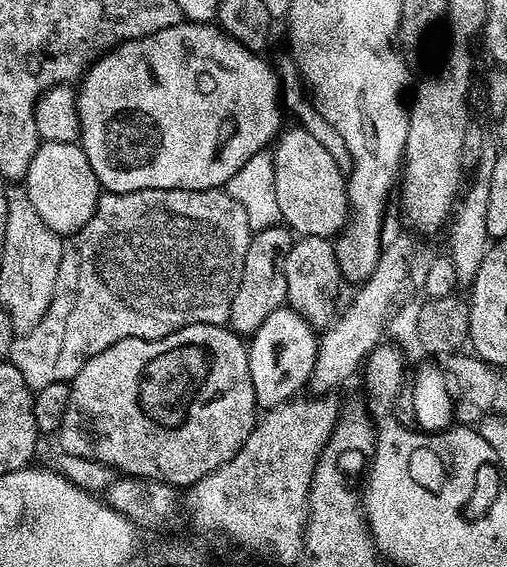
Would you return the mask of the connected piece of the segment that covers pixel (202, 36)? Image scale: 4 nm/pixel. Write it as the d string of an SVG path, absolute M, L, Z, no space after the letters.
M183 20L178 26L172 28L164 28L157 30L155 34L149 34L143 38L137 38L131 42L122 42L113 50L106 51L98 61L94 62L90 69L82 75L78 91L78 111L80 112L80 132L82 133L80 145L82 151L88 156L88 164L92 164L92 172L96 172L98 177L98 185L103 191L111 194L123 194L124 192L136 192L137 190L147 190L148 188L164 188L165 190L217 190L225 187L228 180L232 180L232 176L236 176L236 172L240 172L240 168L244 168L244 164L248 164L248 160L252 160L252 156L256 156L256 152L267 149L277 139L280 131L283 129L282 123L282 106L278 103L278 74L262 59L261 53L249 50L244 44L240 44L235 38L231 38L225 30L214 24L205 22L191 22Z

